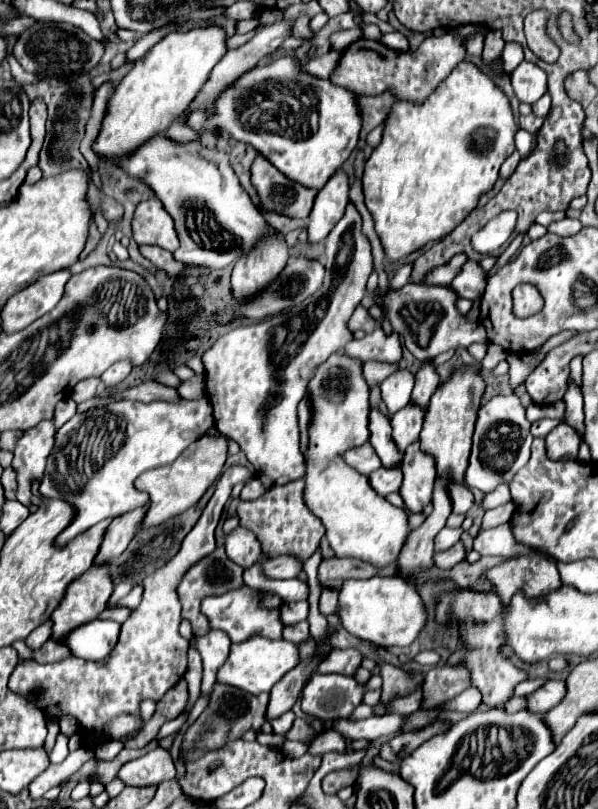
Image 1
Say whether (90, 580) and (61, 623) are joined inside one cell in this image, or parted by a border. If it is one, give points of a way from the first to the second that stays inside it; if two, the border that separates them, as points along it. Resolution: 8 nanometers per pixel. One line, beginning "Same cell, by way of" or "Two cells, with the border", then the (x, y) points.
Same cell, by way of (61, 618)

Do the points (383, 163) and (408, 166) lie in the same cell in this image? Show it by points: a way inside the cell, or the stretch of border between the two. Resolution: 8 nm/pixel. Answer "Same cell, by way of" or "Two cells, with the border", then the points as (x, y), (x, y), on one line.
Same cell, by way of (395, 169)

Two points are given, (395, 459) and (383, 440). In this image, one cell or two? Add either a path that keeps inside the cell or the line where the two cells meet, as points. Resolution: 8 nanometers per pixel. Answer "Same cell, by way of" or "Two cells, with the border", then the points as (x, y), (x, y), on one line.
Same cell, by way of (391, 455)

